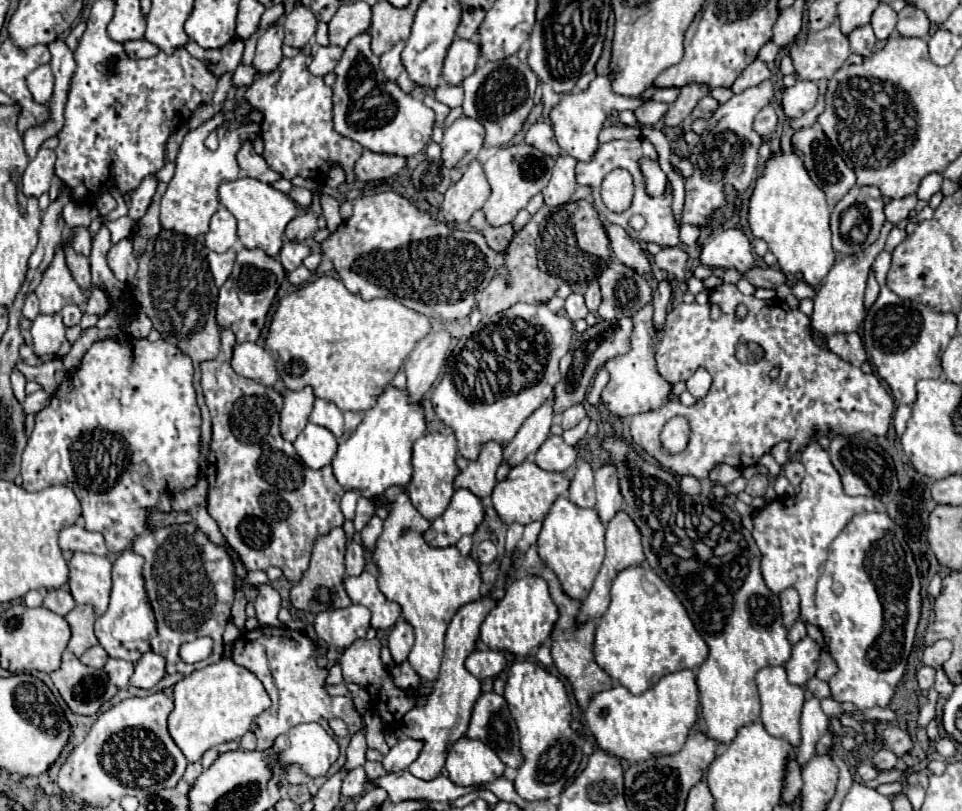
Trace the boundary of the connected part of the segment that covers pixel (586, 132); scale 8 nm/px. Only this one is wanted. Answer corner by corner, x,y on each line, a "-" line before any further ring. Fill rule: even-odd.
596,77
586,91
580,93
564,93
560,97
560,103
550,111
550,121
556,133
556,141
562,147
562,153
576,157
578,161
588,161
592,159
592,155
596,153
598,147
598,133
606,121
606,117
614,111
614,109
638,109
644,101
660,101
660,103
668,103
672,105
678,99
678,89
670,87
670,89
656,89
654,95
650,99
642,99
642,97
620,97
616,95
610,85
608,85
608,77

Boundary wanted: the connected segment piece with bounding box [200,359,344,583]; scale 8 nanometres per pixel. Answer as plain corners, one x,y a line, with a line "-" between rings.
214,359
200,365
202,369
202,391
212,420
212,439
208,455
208,513
218,523
220,531
228,539
230,547
238,553
246,569
268,569
280,567
290,583
298,583
308,569
310,553
316,537
326,535
334,527
342,527
344,515
340,511
340,499
344,489
334,479
332,489
332,467
322,467
318,471
308,469
292,443
284,441
278,429
282,395
268,389
252,379
240,377
230,363

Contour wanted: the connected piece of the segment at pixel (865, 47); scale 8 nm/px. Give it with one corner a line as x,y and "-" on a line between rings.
862,27
860,31
854,31
850,35
850,51
862,57
870,57
874,53
874,43
876,37
872,35
872,27

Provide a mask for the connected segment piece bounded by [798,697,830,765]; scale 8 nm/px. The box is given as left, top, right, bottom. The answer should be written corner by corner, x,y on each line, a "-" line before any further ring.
812,697
802,707
800,723
802,723
802,745
798,751
798,763
804,765
814,755
814,747
816,747
816,741
820,739
820,735
824,735
824,731
828,731
830,717
820,709
820,701
816,697

